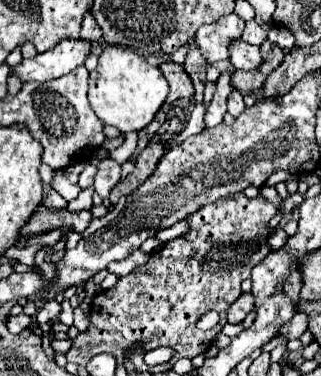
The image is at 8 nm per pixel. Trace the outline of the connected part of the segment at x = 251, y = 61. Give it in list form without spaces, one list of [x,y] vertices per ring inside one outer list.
[[[241,39],[235,41],[231,45],[231,63],[237,67],[237,69],[243,69],[243,71],[253,71],[261,65],[261,53],[259,53],[259,47],[255,45],[249,45],[249,43],[243,43]]]

